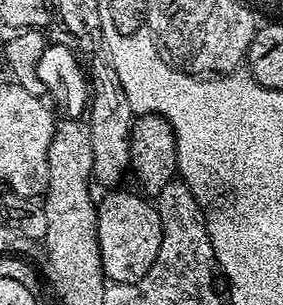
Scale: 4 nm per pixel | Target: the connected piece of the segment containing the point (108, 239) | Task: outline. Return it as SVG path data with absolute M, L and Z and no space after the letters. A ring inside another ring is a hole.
M108 191L104 198L99 198L96 207L96 226L98 227L98 251L102 255L102 267L104 268L104 276L109 282L118 285L129 285L130 283L138 283L138 279L142 279L146 275L146 271L150 271L150 267L158 259L158 251L162 247L162 239L164 238L164 219L159 208L156 209L151 200L147 196L135 193L116 193L120 191Z

